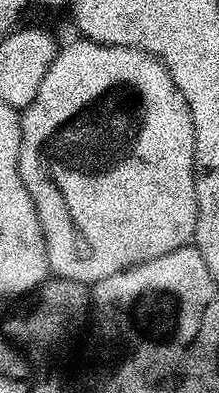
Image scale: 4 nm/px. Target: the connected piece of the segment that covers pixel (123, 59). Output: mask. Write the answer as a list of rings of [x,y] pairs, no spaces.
[[[89,40],[77,41],[70,42],[67,46],[63,45],[59,49],[48,72],[44,72],[44,81],[36,91],[36,100],[32,100],[32,104],[21,111],[22,143],[18,167],[24,180],[24,188],[28,188],[32,204],[36,204],[36,216],[44,232],[50,274],[65,278],[69,282],[93,284],[108,276],[116,276],[116,272],[124,272],[148,260],[156,260],[156,256],[164,256],[176,248],[187,245],[193,239],[196,228],[194,117],[188,108],[188,100],[180,96],[180,88],[176,88],[172,76],[158,58],[153,58],[143,50],[127,46],[105,46]]]

